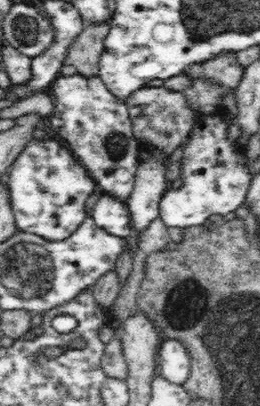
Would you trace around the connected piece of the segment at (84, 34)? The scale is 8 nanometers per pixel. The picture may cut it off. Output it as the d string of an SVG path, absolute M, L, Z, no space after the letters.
M110 21L94 25L84 23L80 34L70 42L66 50L65 65L73 65L84 77L97 77L100 55L104 50L104 39L110 30Z

